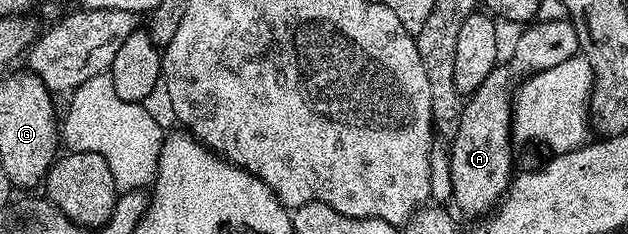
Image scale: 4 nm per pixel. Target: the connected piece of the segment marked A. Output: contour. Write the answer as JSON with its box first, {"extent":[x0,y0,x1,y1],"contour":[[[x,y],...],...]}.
{"extent":[449,18,580,217],"contour":[[[568,18],[561,20],[537,21],[526,26],[525,31],[517,39],[513,52],[509,55],[509,64],[498,65],[491,73],[487,73],[487,81],[479,85],[479,89],[468,96],[465,108],[459,121],[459,133],[451,140],[449,160],[451,161],[451,185],[453,186],[452,202],[465,215],[484,217],[501,201],[502,195],[509,190],[509,184],[514,178],[513,171],[513,100],[515,98],[515,84],[526,77],[536,75],[552,67],[564,68],[565,63],[574,54],[580,52],[579,37],[575,33],[572,22]]]}

